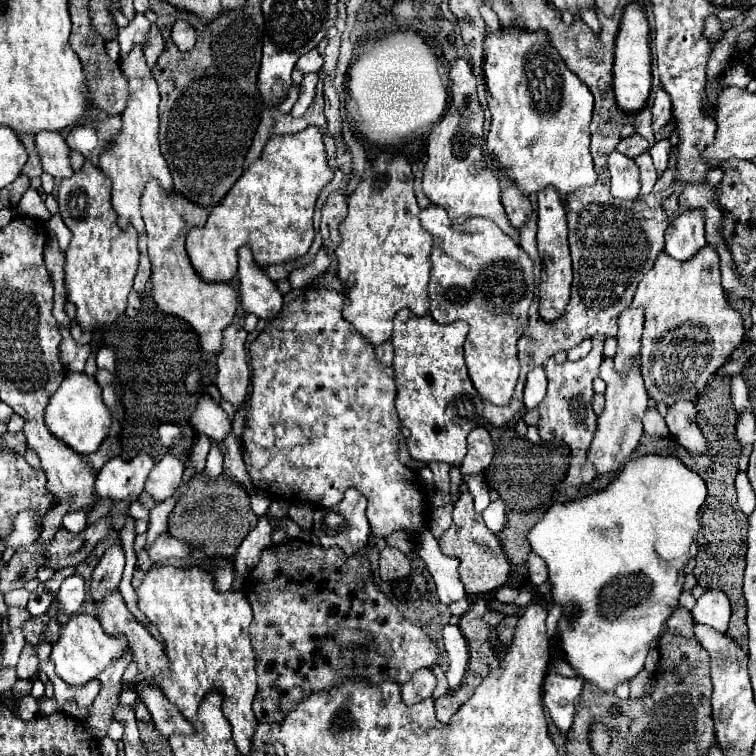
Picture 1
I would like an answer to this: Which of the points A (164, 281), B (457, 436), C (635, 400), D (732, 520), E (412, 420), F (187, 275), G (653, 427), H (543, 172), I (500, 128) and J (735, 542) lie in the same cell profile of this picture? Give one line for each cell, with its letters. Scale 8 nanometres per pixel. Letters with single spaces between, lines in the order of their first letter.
A F
B E
C
D J
G
H I

